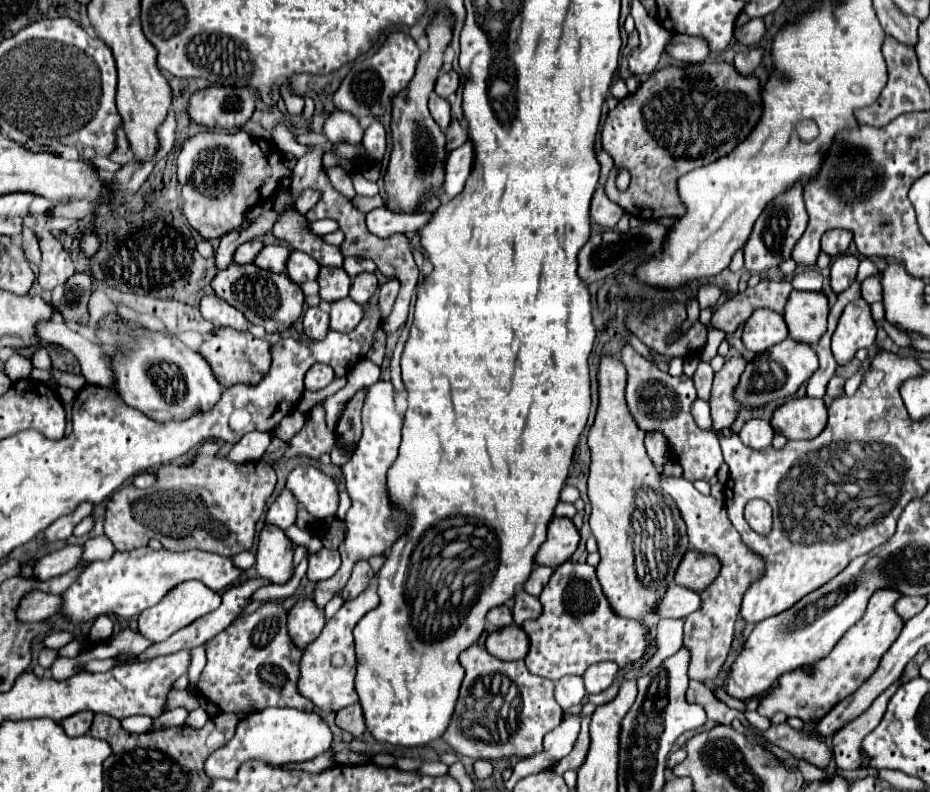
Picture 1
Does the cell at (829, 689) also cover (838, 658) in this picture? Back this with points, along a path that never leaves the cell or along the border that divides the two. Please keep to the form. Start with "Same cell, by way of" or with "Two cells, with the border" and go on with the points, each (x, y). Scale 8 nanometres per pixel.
Same cell, by way of (839, 681)

